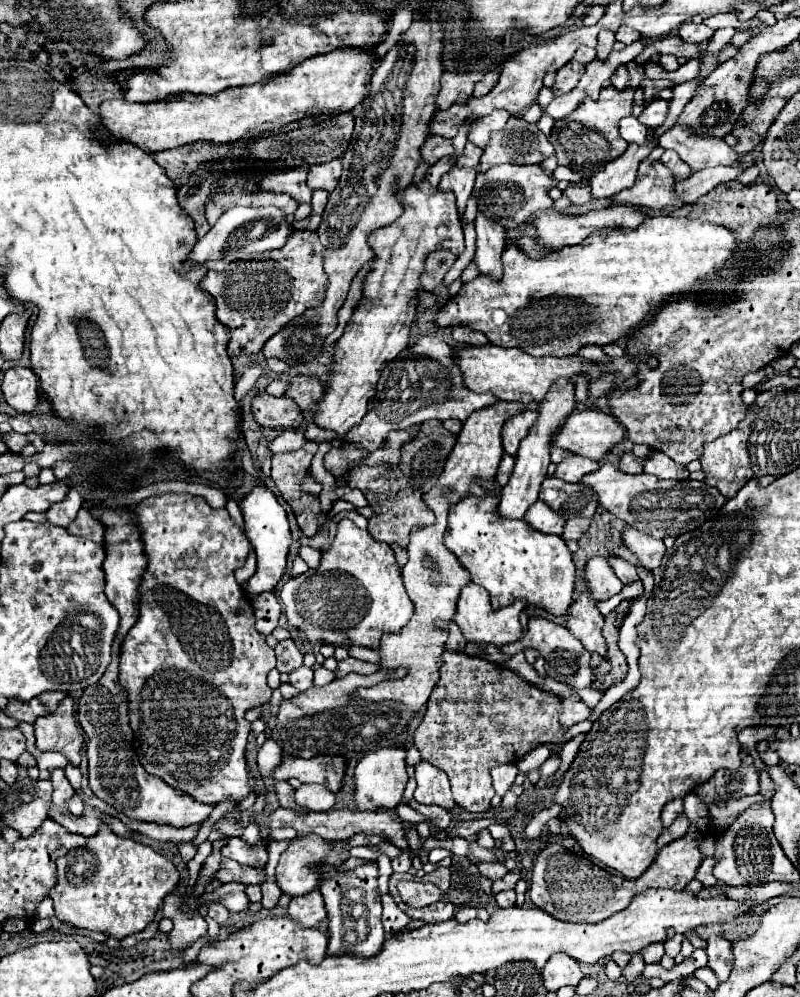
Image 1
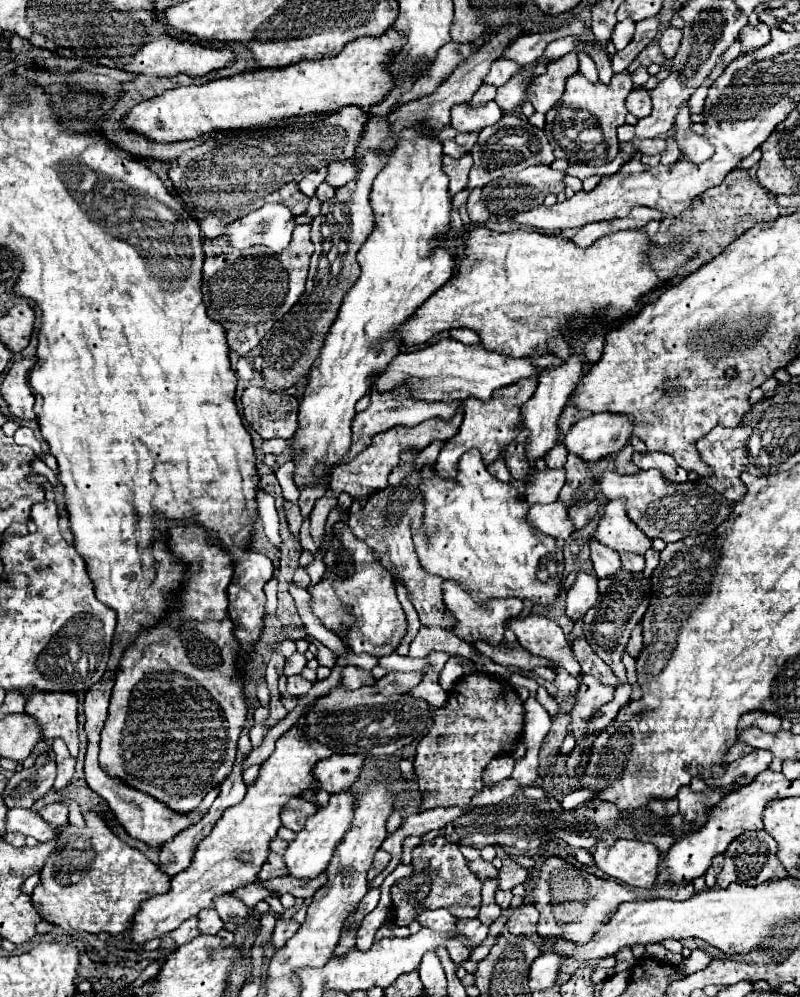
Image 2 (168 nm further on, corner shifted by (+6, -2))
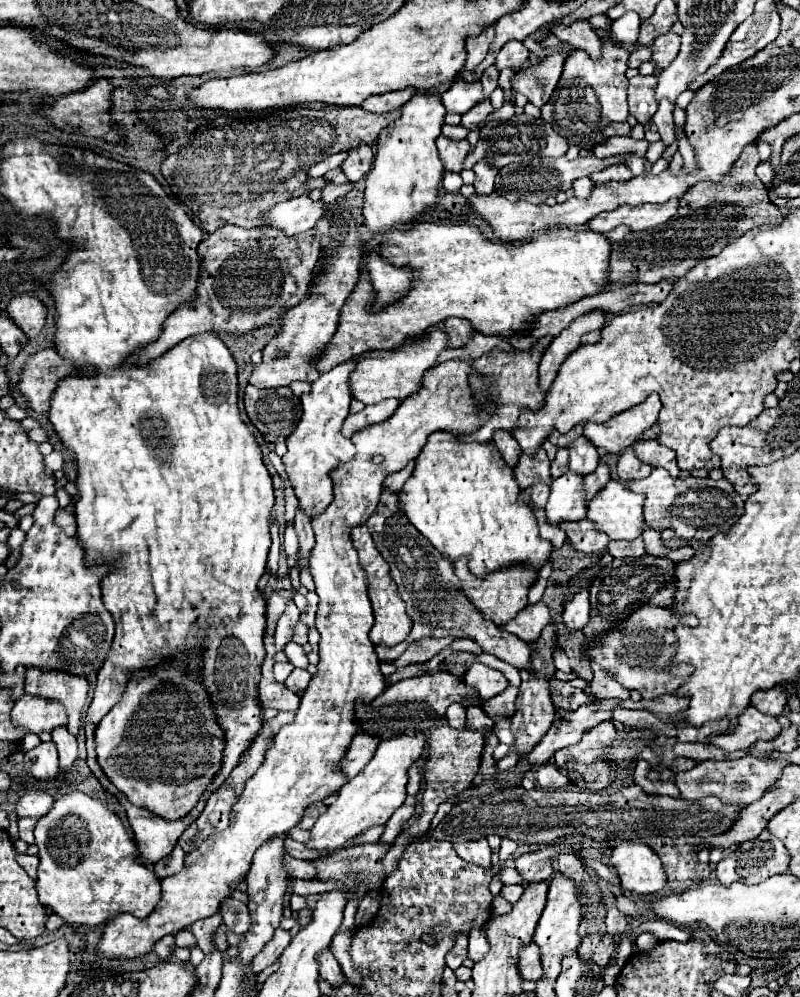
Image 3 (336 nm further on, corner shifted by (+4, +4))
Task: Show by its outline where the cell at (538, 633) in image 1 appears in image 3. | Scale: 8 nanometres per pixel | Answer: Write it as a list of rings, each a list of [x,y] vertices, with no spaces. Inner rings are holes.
[[[535,603],[535,605],[527,605],[521,613],[517,613],[515,619],[507,621],[503,625],[503,629],[507,633],[517,635],[519,639],[527,641],[527,643],[535,643],[537,637],[541,635],[543,627],[551,623],[551,613],[547,609],[545,603]]]

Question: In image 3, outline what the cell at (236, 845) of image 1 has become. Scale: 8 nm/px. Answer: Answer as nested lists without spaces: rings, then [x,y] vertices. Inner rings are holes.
[[[287,855],[285,865],[289,869],[289,875],[295,877],[295,879],[313,879],[317,875],[317,869],[311,861],[301,861],[301,859],[295,859],[295,857]]]

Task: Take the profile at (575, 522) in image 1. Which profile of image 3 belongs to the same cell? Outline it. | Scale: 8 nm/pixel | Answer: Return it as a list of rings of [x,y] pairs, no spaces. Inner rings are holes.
[[[599,463],[597,469],[589,475],[585,475],[585,493],[587,493],[587,501],[591,501],[593,495],[597,495],[601,491],[601,487],[605,487],[605,483],[609,481],[609,467],[605,463]]]

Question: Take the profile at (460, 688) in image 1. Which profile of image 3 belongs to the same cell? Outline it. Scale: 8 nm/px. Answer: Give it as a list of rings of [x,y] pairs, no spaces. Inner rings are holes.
[[[443,725],[439,729],[435,729],[429,737],[429,759],[427,759],[427,767],[425,767],[425,791],[423,791],[423,813],[421,817],[407,829],[403,829],[403,833],[397,837],[393,849],[387,853],[385,857],[385,869],[387,873],[393,871],[393,867],[397,865],[405,845],[409,845],[409,839],[413,835],[421,835],[429,829],[429,823],[437,811],[437,807],[447,801],[447,797],[451,795],[457,795],[461,791],[465,791],[473,777],[477,775],[477,769],[479,769],[479,763],[481,763],[481,751],[483,751],[483,743],[485,743],[485,737],[477,731],[471,731],[471,729],[463,729],[463,731],[453,731],[451,727]]]

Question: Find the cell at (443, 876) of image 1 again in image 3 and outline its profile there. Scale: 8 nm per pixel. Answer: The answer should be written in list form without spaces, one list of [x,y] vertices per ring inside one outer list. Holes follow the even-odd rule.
[[[459,935],[455,947],[447,953],[447,967],[457,969],[457,967],[463,965],[465,959],[467,959],[467,937],[461,937],[461,935]]]

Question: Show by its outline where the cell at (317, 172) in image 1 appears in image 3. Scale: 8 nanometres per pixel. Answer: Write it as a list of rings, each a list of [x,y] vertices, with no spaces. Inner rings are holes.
[[[361,143],[359,147],[349,149],[347,153],[349,155],[343,161],[341,169],[349,177],[349,181],[355,183],[355,181],[363,179],[369,173],[369,169],[371,169],[371,163],[373,163],[373,159],[371,159],[371,147],[365,145],[365,143]]]

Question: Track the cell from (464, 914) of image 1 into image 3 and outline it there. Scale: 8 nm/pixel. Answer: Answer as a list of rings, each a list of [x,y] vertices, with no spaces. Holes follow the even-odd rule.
[[[473,929],[473,933],[469,933],[469,959],[477,963],[487,953],[489,953],[489,941],[485,937],[485,931]]]

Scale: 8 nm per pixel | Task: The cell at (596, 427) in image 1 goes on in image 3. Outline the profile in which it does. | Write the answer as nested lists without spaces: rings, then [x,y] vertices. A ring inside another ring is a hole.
[[[653,393],[643,403],[611,417],[607,423],[601,425],[587,423],[585,437],[593,441],[597,449],[603,449],[607,453],[621,453],[633,443],[641,441],[641,435],[655,425],[659,411],[661,411],[661,401],[659,395]]]

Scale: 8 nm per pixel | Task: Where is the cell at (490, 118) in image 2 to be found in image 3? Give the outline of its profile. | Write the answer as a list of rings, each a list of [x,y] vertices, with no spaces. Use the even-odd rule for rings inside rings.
[[[459,79],[441,95],[441,99],[443,99],[443,105],[447,107],[447,111],[455,111],[455,113],[463,115],[483,99],[481,83],[479,81],[467,83],[467,81]]]

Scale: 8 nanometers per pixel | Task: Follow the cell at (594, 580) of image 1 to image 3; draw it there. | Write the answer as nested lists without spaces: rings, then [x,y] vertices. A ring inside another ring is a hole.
[[[583,589],[571,601],[565,603],[563,623],[569,629],[583,629],[589,623],[589,591]]]

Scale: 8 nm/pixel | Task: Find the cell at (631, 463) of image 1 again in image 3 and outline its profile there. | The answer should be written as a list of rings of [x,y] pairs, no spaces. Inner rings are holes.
[[[627,449],[627,451],[621,455],[619,463],[617,463],[617,475],[619,475],[621,481],[643,479],[643,477],[647,477],[647,475],[651,473],[651,469],[653,469],[651,465],[645,465],[645,463],[637,461],[633,449]]]

